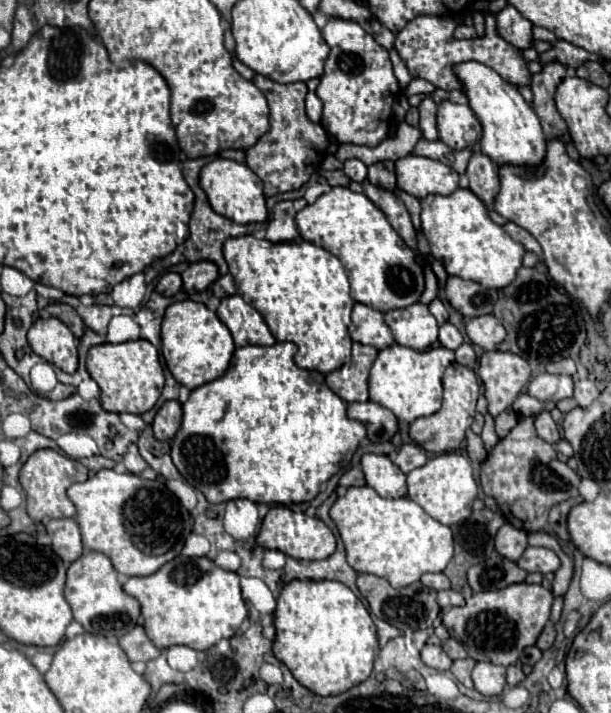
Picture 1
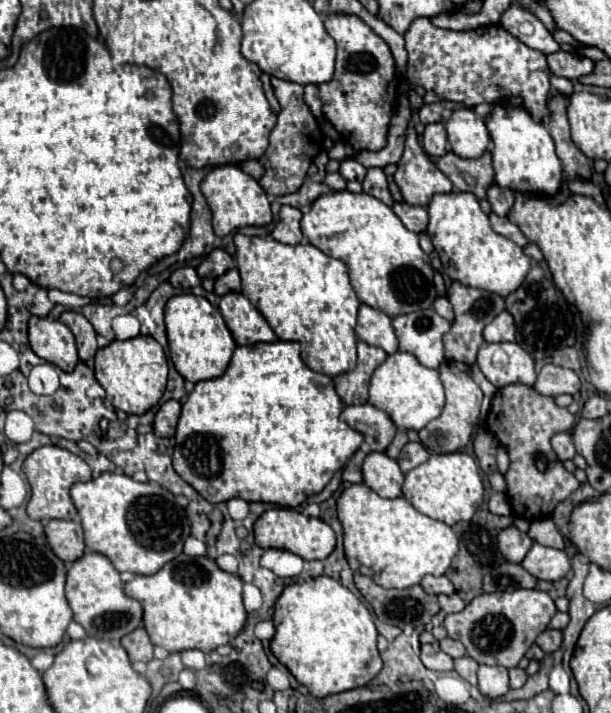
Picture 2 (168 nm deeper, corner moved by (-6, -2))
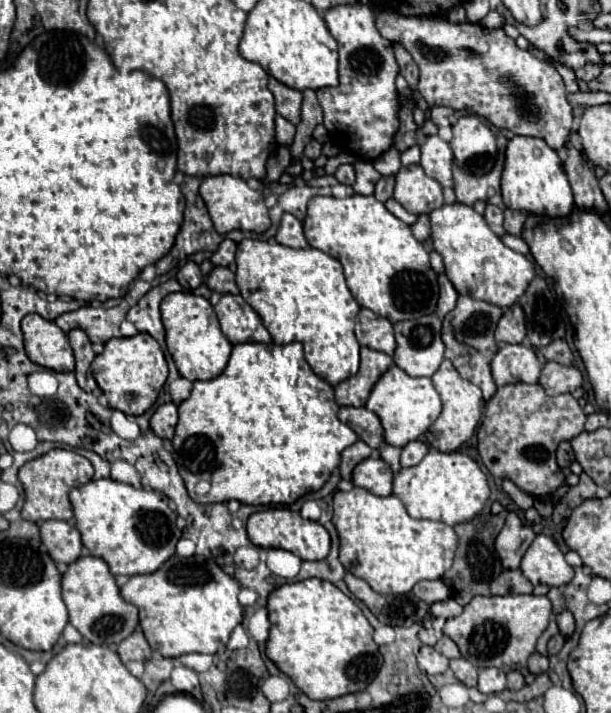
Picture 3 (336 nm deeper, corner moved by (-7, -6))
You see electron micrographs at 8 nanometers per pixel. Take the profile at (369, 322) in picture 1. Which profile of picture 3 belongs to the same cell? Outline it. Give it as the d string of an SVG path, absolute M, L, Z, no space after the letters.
M360 309L356 317L356 339L360 345L392 355L396 349L392 323L368 309Z

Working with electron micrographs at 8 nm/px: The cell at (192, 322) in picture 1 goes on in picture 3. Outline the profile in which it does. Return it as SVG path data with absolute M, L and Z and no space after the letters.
M184 291L168 293L164 297L164 303L160 305L160 313L166 329L168 353L172 355L180 375L186 377L188 381L218 377L228 363L232 343L222 335L216 313L208 299Z

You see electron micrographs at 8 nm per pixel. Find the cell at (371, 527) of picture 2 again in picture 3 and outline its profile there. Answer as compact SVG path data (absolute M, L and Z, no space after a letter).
M354 487L352 491L336 491L334 493L334 515L332 523L340 537L340 563L344 569L360 579L364 579L376 593L410 593L412 587L422 579L442 579L442 575L452 567L454 551L456 551L456 533L454 527L438 521L420 521L412 519L402 505L402 501L394 495L376 497L362 487Z

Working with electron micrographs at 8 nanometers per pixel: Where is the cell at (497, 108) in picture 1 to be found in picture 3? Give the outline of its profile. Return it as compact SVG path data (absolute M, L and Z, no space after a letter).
M518 135L508 141L506 163L502 173L502 197L508 209L528 211L548 217L570 215L576 207L560 155L554 149L550 149L544 143L544 139L536 139L536 137Z

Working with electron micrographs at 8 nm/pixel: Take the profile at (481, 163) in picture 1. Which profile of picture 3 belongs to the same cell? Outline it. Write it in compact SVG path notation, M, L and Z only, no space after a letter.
M506 209L504 211L504 229L506 229L506 233L520 235L524 221L526 221L526 213L512 211L512 209Z

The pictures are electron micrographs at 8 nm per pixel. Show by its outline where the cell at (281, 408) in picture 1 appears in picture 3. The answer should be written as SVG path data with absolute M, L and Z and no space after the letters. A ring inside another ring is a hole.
M238 343L232 349L232 355L230 355L230 361L228 361L226 369L216 379L194 381L192 393L190 393L190 397L186 401L182 401L178 405L178 413L180 413L180 421L176 425L176 435L172 439L172 445L174 445L172 457L174 457L176 465L178 465L178 471L180 471L182 479L184 479L184 483L186 483L188 495L194 501L198 501L198 503L220 503L220 501L224 503L224 501L236 499L236 501L246 503L246 505L292 505L302 495L318 491L326 483L326 479L330 477L330 473L340 465L340 453L346 447L350 447L352 443L358 441L358 435L348 425L344 425L344 423L338 421L338 417L336 417L338 405L334 401L334 389L310 369L310 365L304 359L304 351L302 351L300 343L288 343L288 345ZM200 479L206 479L206 481L212 483L212 491L208 491L208 495L204 495L204 497L198 497L196 491L194 491L194 485Z

